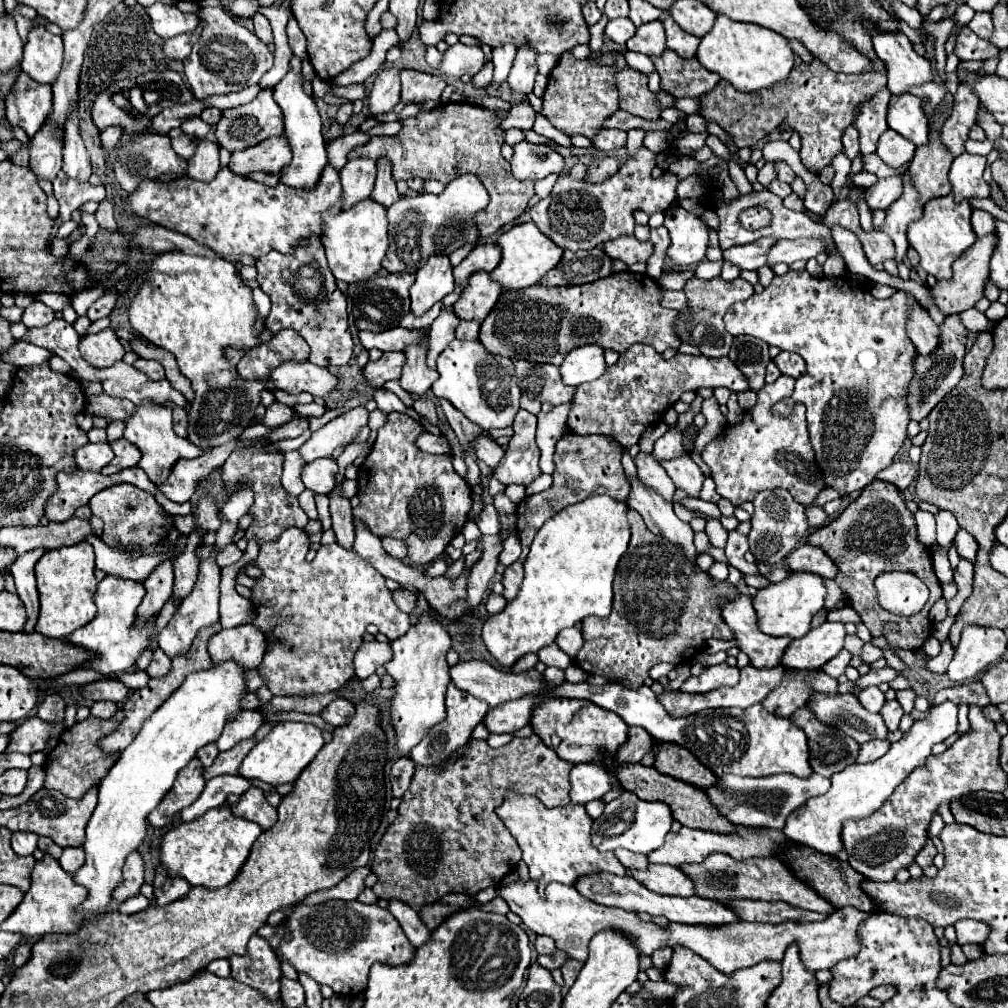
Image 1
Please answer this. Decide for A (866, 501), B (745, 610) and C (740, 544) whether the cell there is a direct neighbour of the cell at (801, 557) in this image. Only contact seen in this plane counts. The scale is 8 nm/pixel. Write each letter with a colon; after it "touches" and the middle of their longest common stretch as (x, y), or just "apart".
A: touches (826, 554)
B: apart
C: apart

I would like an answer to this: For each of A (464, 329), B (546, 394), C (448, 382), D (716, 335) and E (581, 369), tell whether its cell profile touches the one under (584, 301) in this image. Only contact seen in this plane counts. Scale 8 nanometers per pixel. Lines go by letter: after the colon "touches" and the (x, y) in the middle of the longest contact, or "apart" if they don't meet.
A: touches (479, 330)
B: touches (536, 363)
C: touches (492, 353)
D: touches (674, 328)
E: touches (582, 346)

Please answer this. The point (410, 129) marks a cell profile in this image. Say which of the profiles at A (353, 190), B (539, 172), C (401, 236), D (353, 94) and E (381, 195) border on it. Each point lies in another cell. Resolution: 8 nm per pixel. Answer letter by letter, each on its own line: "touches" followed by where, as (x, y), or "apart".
A: touches (363, 157)
B: touches (516, 177)
C: touches (486, 192)
D: apart
E: touches (391, 166)

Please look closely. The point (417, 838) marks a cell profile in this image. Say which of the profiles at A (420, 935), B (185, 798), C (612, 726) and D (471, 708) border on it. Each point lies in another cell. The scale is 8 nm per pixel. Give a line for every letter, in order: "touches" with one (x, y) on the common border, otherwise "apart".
A: touches (406, 904)
B: apart
C: touches (552, 749)
D: touches (427, 766)

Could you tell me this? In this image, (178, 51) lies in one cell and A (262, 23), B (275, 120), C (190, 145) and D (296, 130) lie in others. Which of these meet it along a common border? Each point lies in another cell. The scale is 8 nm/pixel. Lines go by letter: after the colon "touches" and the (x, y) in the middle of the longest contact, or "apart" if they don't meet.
A: apart
B: apart
C: apart
D: apart

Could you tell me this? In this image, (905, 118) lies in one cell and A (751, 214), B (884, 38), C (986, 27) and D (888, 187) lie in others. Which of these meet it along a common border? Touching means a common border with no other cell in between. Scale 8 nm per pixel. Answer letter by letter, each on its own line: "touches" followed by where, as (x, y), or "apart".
A: apart
B: touches (899, 94)
C: apart
D: apart

